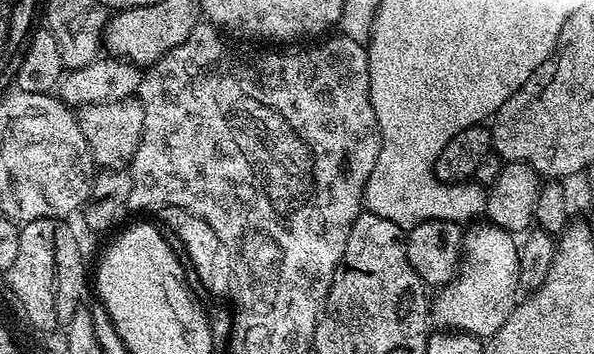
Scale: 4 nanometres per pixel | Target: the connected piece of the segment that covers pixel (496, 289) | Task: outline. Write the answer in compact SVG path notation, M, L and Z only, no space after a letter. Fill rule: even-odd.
M478 222L469 228L463 233L458 274L441 287L436 302L433 301L431 317L443 329L488 338L507 321L508 314L518 302L519 247L511 233L492 223Z

